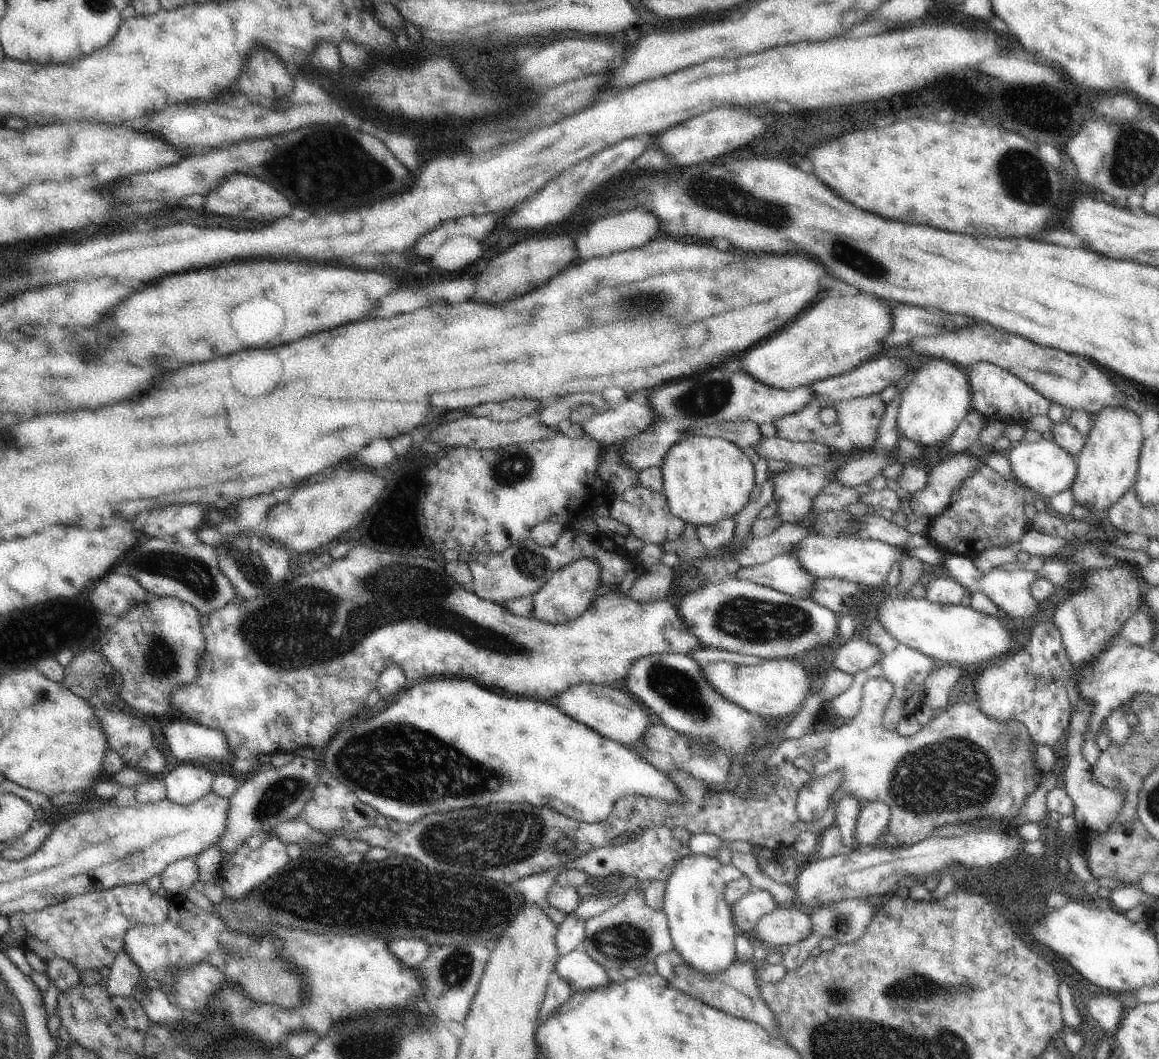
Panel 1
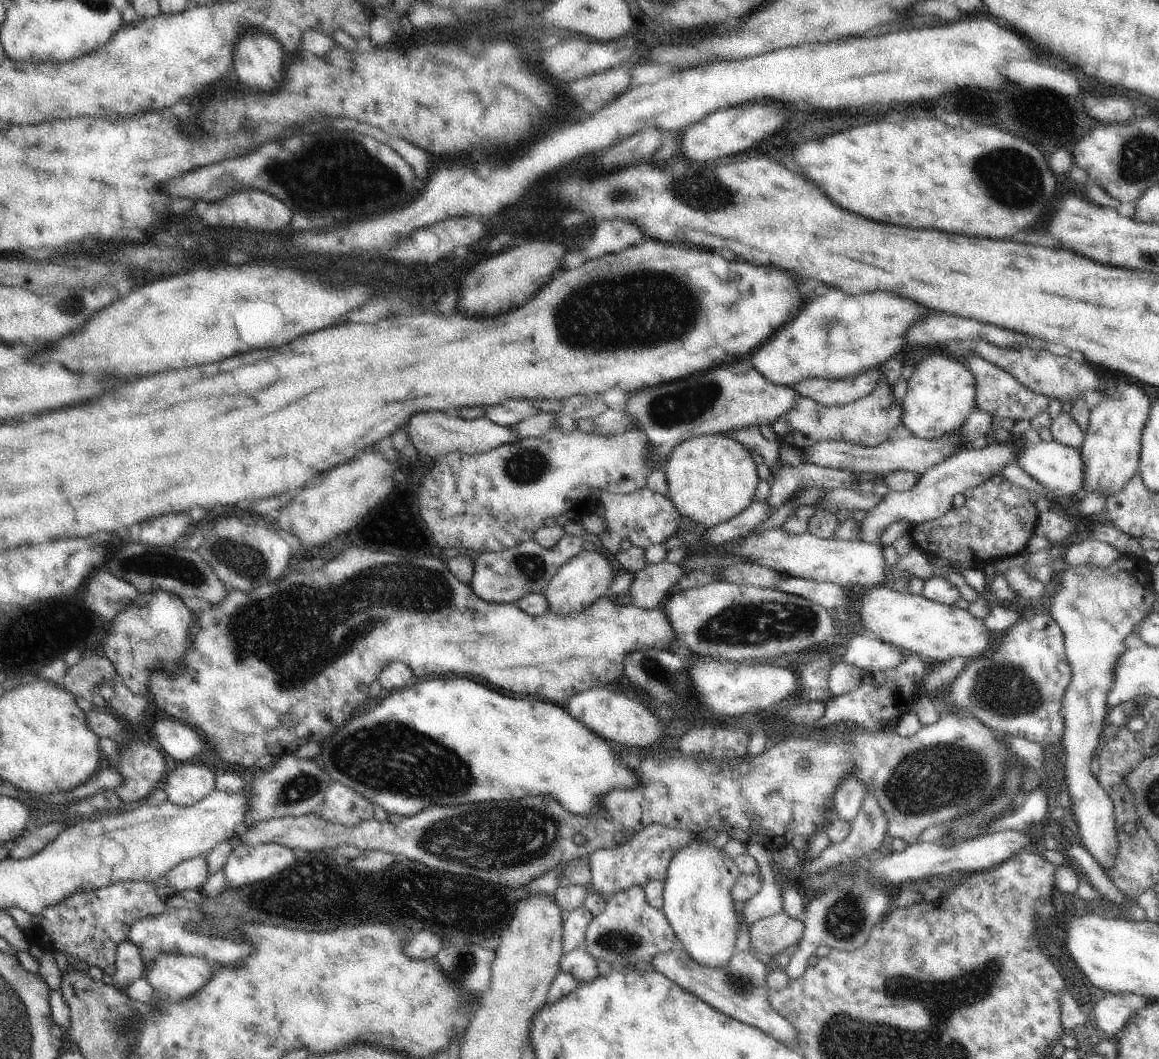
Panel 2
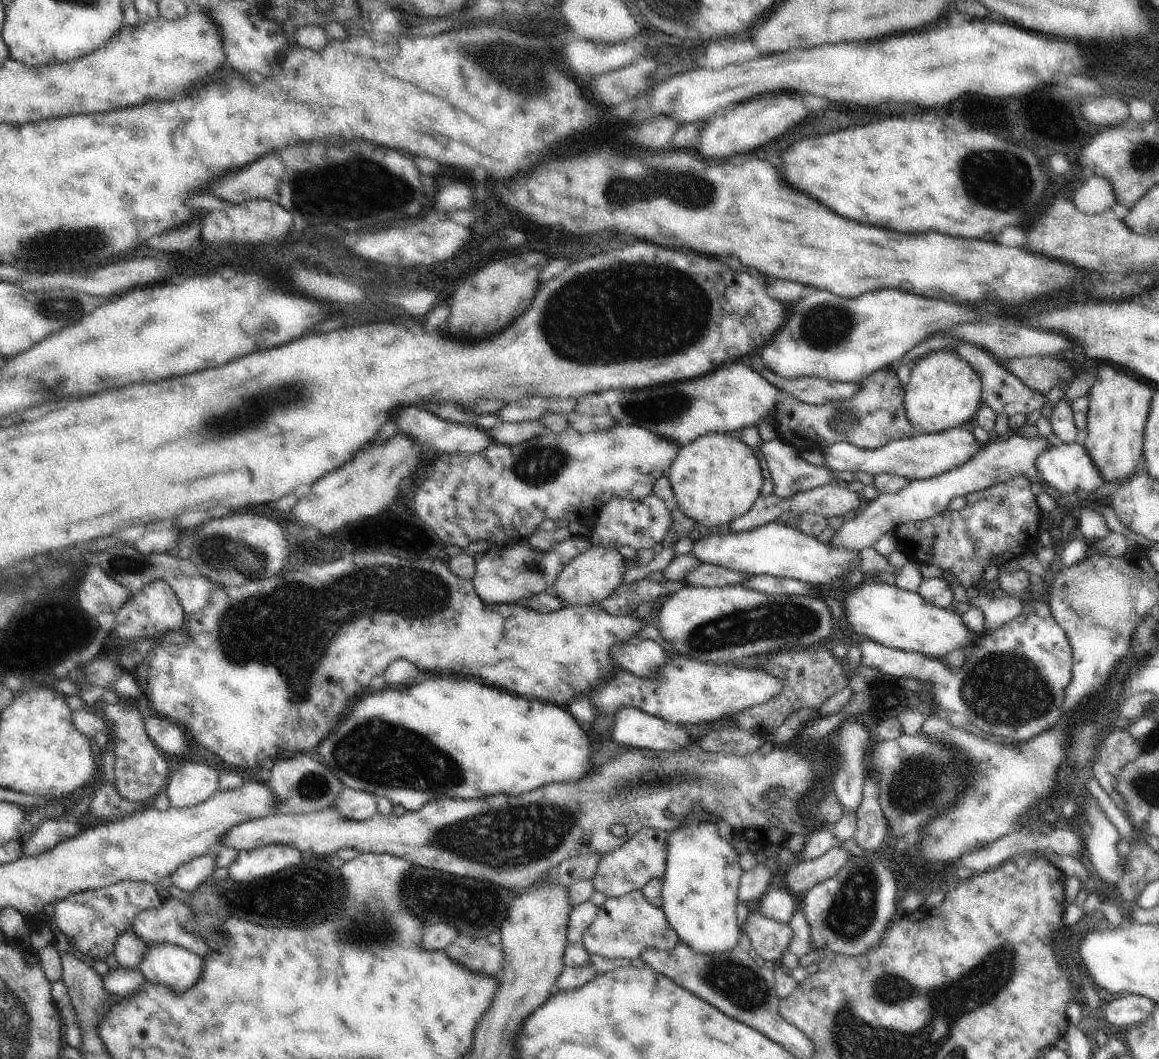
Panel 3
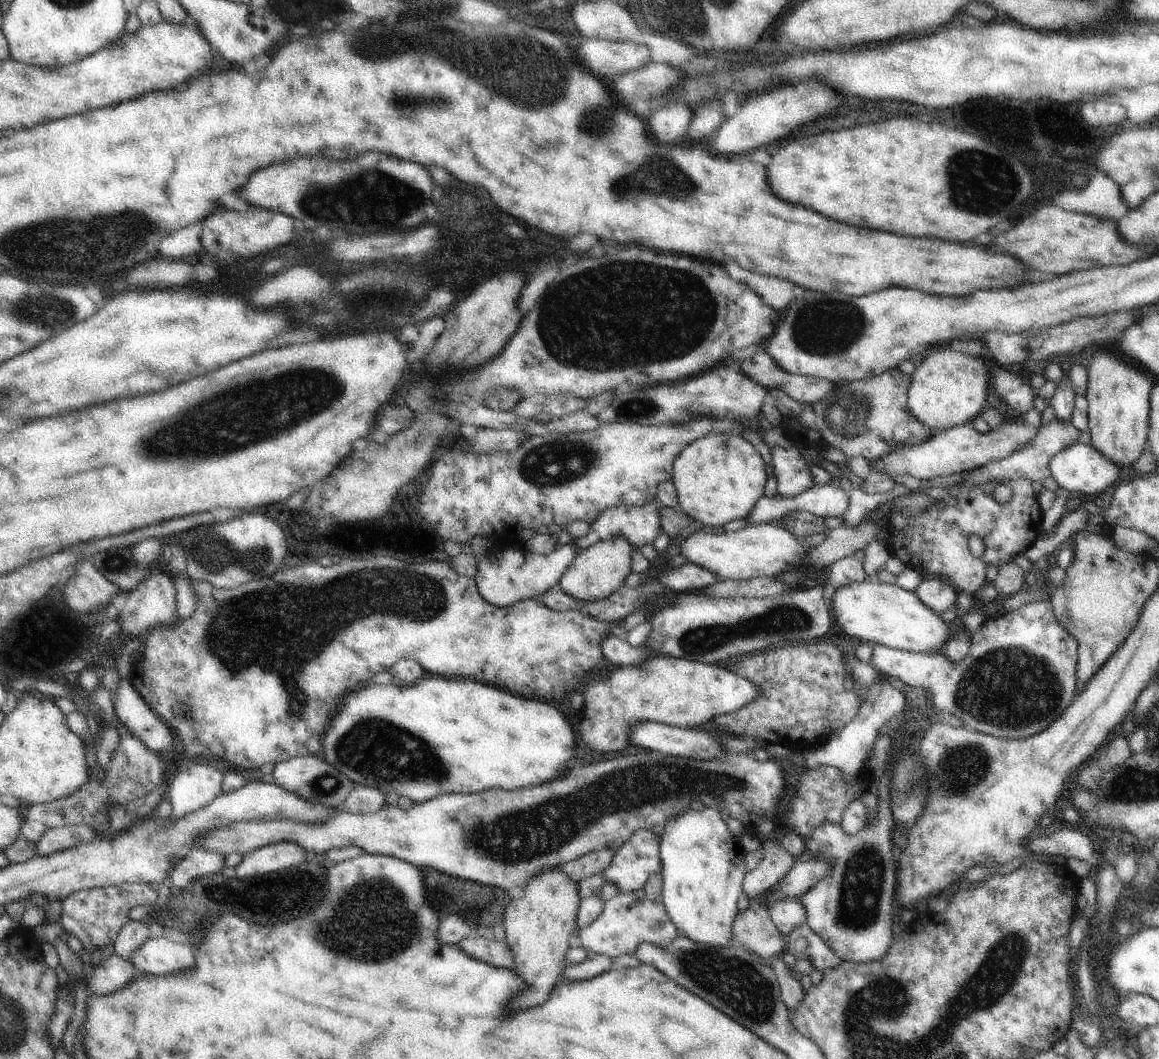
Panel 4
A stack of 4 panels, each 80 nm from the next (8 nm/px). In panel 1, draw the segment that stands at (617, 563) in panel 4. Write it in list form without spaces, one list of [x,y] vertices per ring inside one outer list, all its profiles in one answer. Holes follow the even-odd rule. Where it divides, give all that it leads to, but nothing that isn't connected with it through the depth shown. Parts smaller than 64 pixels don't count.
[[[593,558],[576,559],[562,567],[533,595],[533,617],[547,623],[565,623],[578,618],[594,602],[596,589],[601,586],[600,563]]]

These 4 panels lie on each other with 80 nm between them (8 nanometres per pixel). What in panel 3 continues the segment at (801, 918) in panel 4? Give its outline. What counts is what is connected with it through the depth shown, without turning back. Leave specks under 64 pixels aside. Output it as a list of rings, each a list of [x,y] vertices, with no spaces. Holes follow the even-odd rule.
[[[776,882],[771,885],[766,894],[752,907],[758,909],[766,918],[777,920],[781,923],[789,923],[794,913],[801,908],[796,897],[786,889],[781,889]]]

